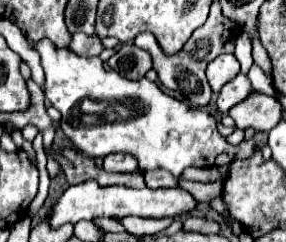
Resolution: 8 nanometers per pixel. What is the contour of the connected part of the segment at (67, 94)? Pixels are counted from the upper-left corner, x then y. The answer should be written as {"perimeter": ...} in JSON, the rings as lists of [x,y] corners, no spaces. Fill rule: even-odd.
{"perimeter":[[[48,39],[40,41],[30,41],[32,49],[40,53],[40,61],[46,73],[46,87],[44,95],[46,99],[62,113],[62,131],[70,143],[84,153],[86,157],[92,159],[102,159],[110,153],[126,153],[138,159],[140,171],[154,171],[154,169],[166,169],[174,177],[180,177],[186,167],[214,167],[214,159],[220,153],[228,153],[232,161],[236,159],[246,159],[252,157],[254,151],[262,151],[266,141],[266,133],[254,133],[250,141],[242,141],[240,145],[230,145],[224,137],[220,137],[216,129],[216,119],[210,113],[198,111],[188,107],[186,103],[162,93],[162,89],[148,81],[148,79],[138,79],[130,81],[126,77],[120,77],[116,71],[108,69],[100,57],[80,57],[72,53],[70,49],[58,49],[54,43]],[[84,101],[92,101],[92,111],[84,111]]]}

